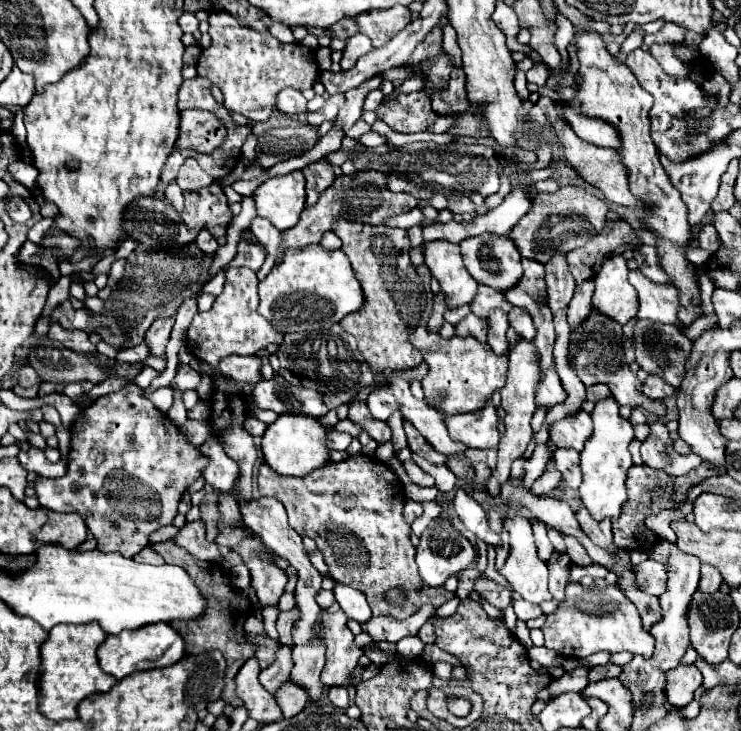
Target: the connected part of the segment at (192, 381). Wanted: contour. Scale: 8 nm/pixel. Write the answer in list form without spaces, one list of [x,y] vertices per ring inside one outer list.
[[[179,364],[179,366],[177,366],[177,376],[169,382],[169,388],[171,388],[171,390],[181,390],[181,392],[185,392],[185,390],[195,390],[197,384],[199,384],[199,378],[201,378],[201,374],[195,372],[191,366]]]

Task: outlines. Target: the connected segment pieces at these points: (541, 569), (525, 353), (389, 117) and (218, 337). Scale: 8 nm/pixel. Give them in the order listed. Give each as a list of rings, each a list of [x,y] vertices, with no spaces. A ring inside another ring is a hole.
[[[515,516],[505,520],[505,530],[511,534],[511,554],[505,562],[505,566],[501,568],[501,576],[511,584],[511,588],[515,592],[521,594],[523,600],[533,602],[533,604],[541,604],[543,600],[551,600],[553,596],[547,590],[547,564],[543,560],[537,558],[537,548],[535,548],[535,540],[533,540],[533,532],[531,532],[531,524],[529,520]]]
[[[509,328],[507,332],[507,338],[509,338],[509,344],[513,346],[509,350],[509,370],[507,370],[507,382],[505,386],[501,388],[501,406],[505,410],[505,418],[503,418],[503,424],[505,424],[505,434],[501,436],[501,442],[497,446],[499,450],[499,460],[497,460],[497,470],[491,474],[489,482],[487,482],[487,494],[491,498],[497,498],[501,494],[501,486],[509,480],[509,472],[511,472],[511,462],[515,458],[519,458],[527,444],[531,442],[533,438],[533,430],[531,430],[531,418],[535,414],[535,390],[539,386],[539,352],[535,348],[533,342],[525,340],[525,338],[519,338],[515,334],[515,330]]]
[[[425,92],[397,94],[389,102],[377,106],[377,116],[395,132],[423,132],[433,124],[431,100]]]
[[[229,268],[221,296],[215,298],[211,310],[197,312],[187,330],[187,348],[195,358],[209,364],[213,370],[219,368],[219,360],[231,354],[253,356],[265,350],[269,344],[283,344],[283,334],[277,332],[259,312],[257,276],[249,268]]]

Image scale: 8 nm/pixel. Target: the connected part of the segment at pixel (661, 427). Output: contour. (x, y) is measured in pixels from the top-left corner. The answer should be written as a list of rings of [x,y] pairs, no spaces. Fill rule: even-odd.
[[[659,420],[651,424],[651,434],[641,444],[641,456],[643,456],[643,464],[663,470],[669,476],[683,476],[701,464],[701,458],[697,454],[681,456],[675,452],[669,432],[665,424],[661,424]]]

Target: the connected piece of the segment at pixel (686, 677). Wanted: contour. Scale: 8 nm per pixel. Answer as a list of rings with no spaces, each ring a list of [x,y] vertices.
[[[677,666],[665,676],[665,696],[669,706],[683,708],[693,700],[693,692],[701,686],[701,672],[691,666]]]

